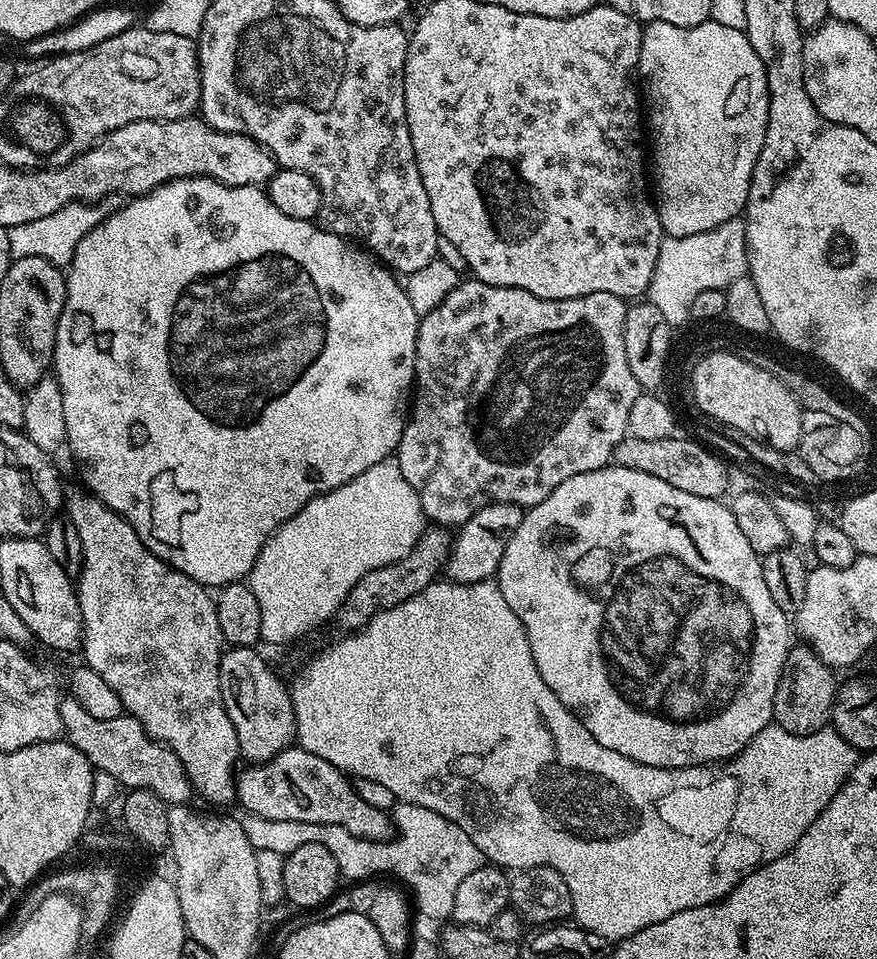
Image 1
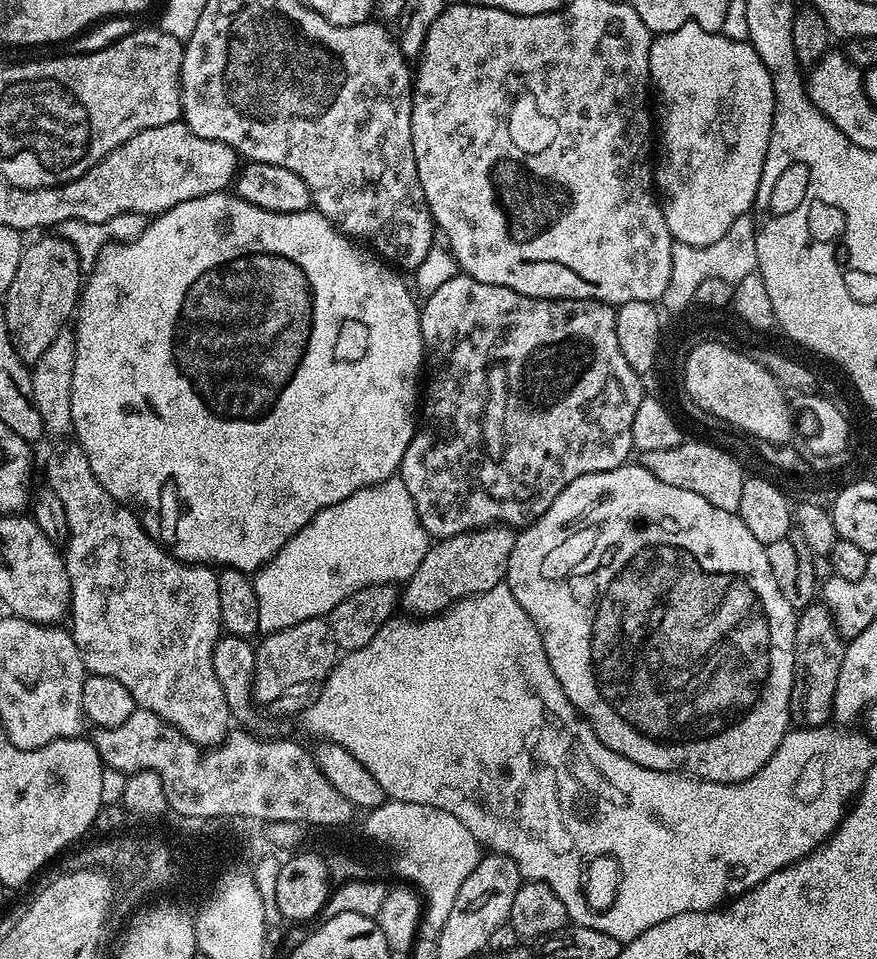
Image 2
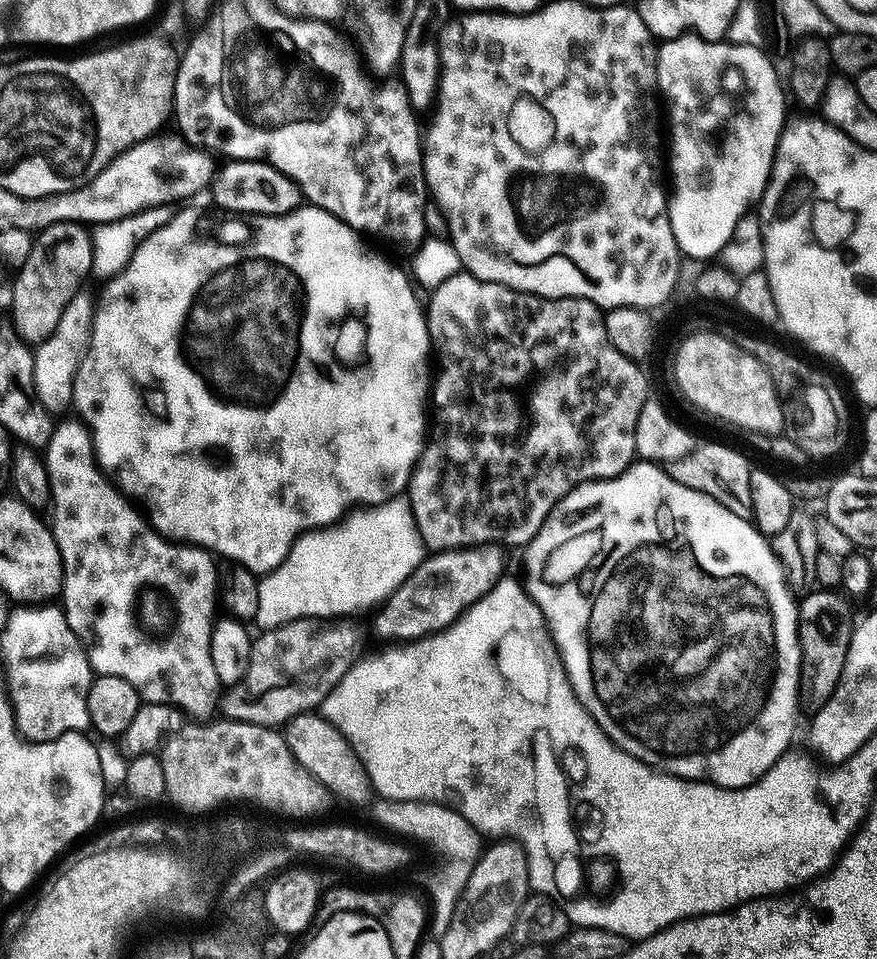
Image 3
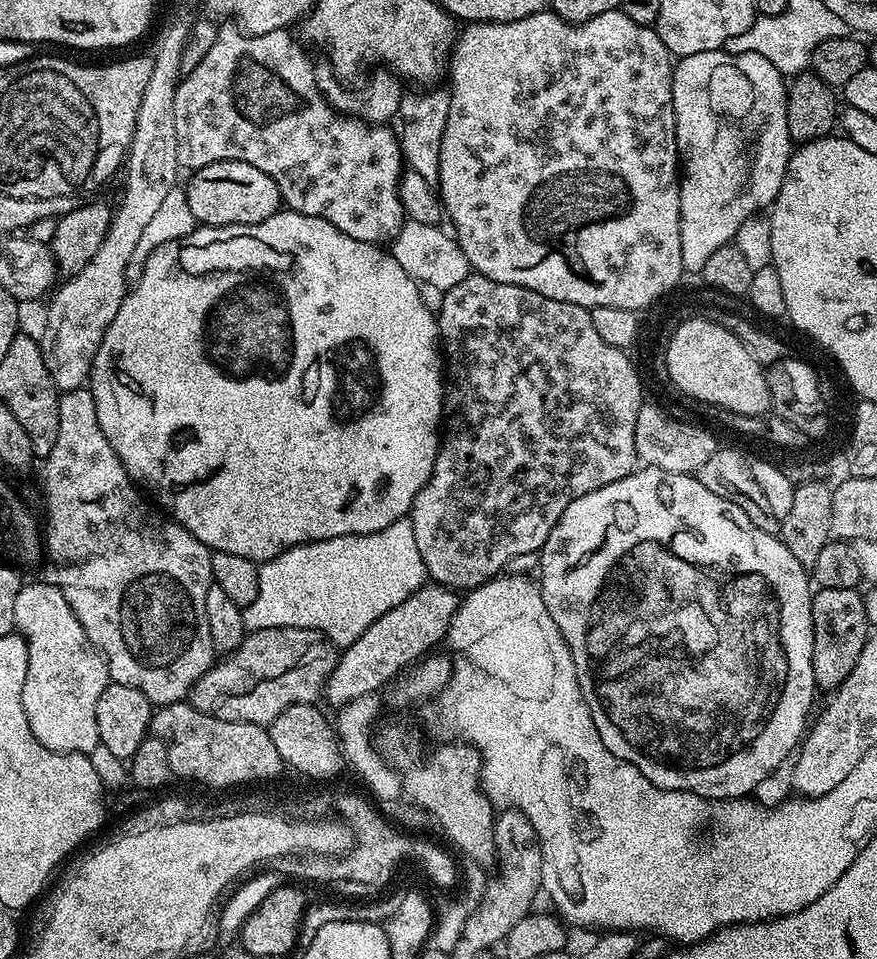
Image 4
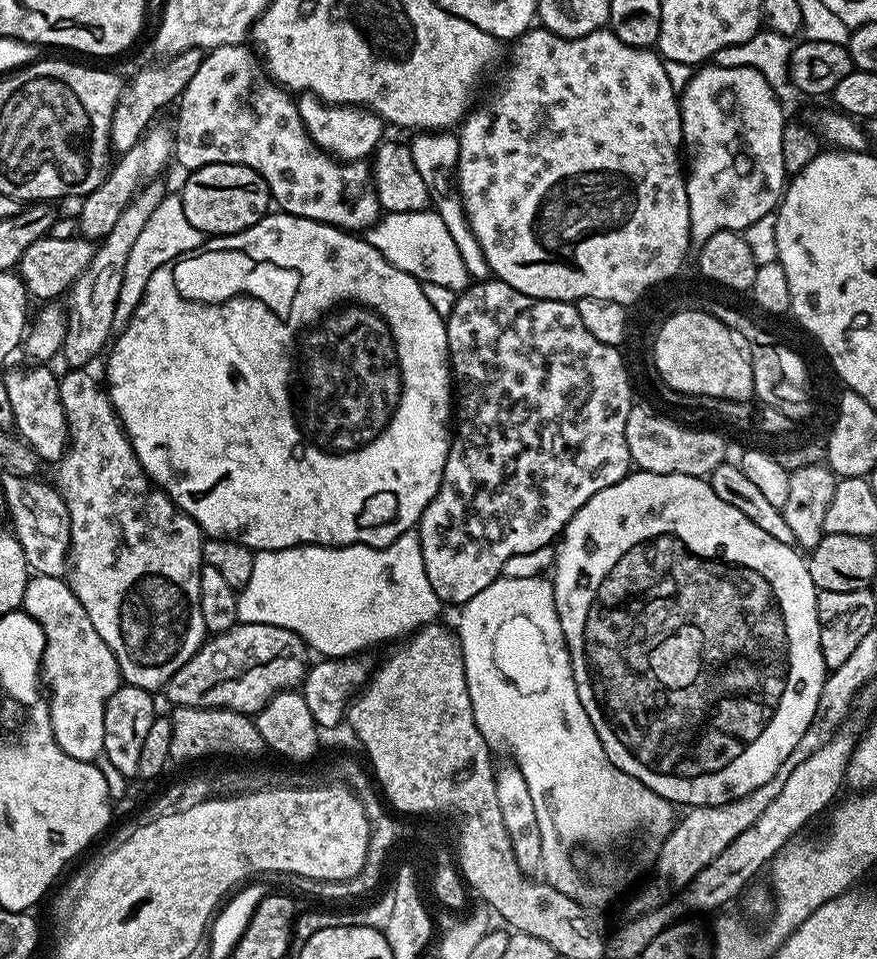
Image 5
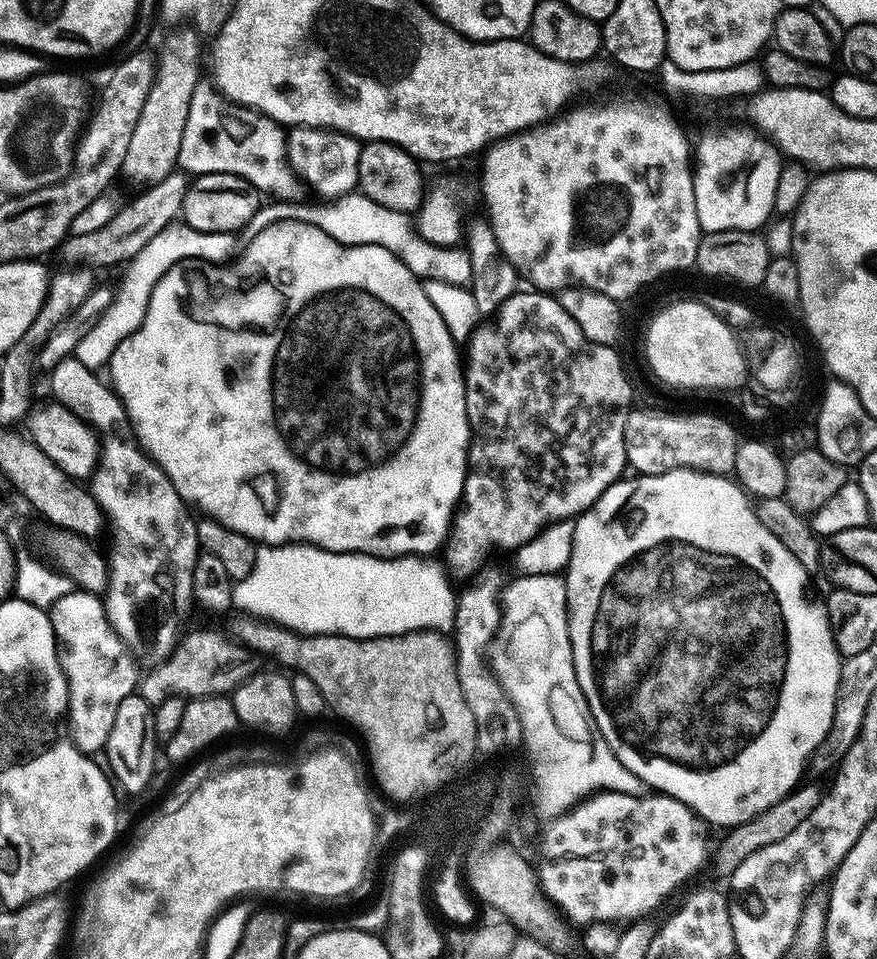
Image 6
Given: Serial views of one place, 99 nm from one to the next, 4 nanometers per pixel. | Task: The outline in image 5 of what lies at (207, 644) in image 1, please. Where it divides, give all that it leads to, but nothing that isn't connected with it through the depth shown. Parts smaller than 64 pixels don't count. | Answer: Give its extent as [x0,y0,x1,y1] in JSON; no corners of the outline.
[54,370,206,693]

